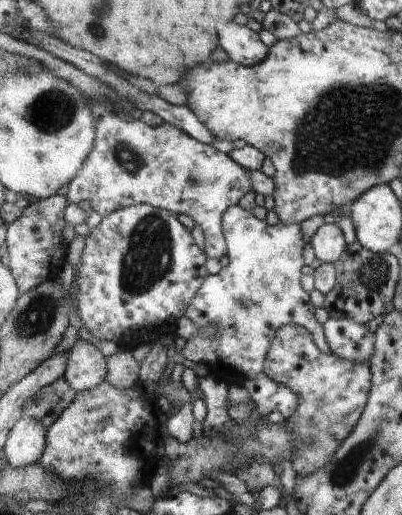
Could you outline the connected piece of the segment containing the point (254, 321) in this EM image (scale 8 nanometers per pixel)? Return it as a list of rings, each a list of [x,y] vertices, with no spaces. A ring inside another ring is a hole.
[[[239,204],[226,210],[222,228],[224,228],[226,244],[228,244],[229,264],[222,268],[217,275],[210,275],[205,280],[204,285],[197,292],[196,298],[193,299],[192,305],[186,311],[186,316],[194,322],[198,329],[206,328],[208,324],[214,324],[216,336],[210,337],[196,331],[187,340],[182,354],[183,356],[190,354],[192,356],[190,360],[194,360],[196,364],[204,362],[208,366],[210,374],[218,375],[226,382],[246,388],[262,417],[269,415],[286,420],[298,411],[298,396],[293,389],[272,380],[265,372],[266,355],[270,350],[273,336],[277,334],[279,328],[292,323],[309,332],[320,352],[324,354],[331,352],[323,325],[318,323],[314,315],[316,308],[310,296],[300,286],[300,270],[304,266],[302,250],[308,241],[302,237],[299,224],[287,225],[279,222],[272,226],[266,221],[258,219],[252,211],[242,208]]]

